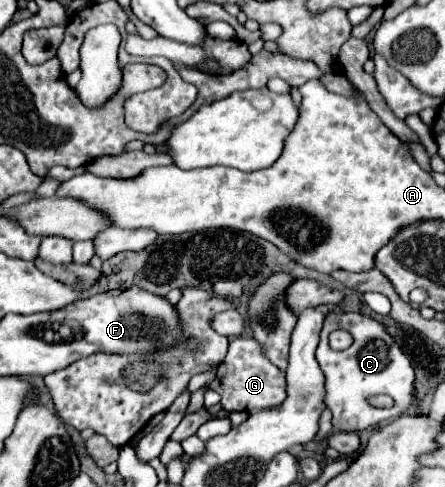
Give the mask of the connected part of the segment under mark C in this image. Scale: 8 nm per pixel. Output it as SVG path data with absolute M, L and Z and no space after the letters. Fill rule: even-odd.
M328 314L320 332L320 344L316 350L318 364L326 376L326 406L332 412L332 426L338 432L356 432L376 426L384 420L398 418L406 412L414 398L414 368L410 360L400 352L398 344L384 332L384 328L364 314ZM334 328L344 328L354 334L354 344L342 352L334 352L328 346L328 334ZM372 394L390 394L394 408L380 410L368 404Z

